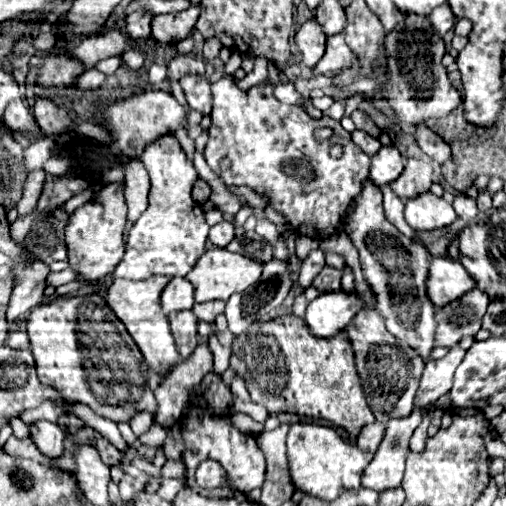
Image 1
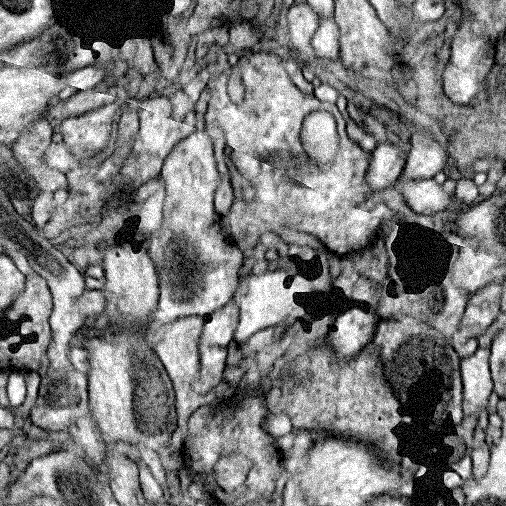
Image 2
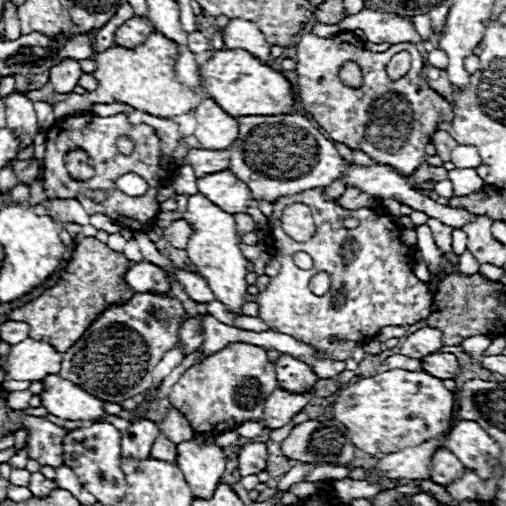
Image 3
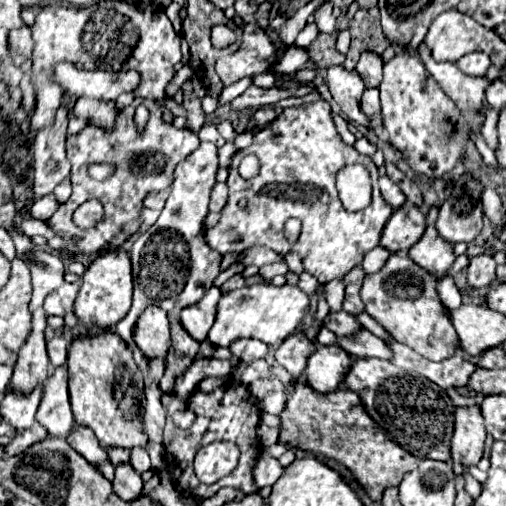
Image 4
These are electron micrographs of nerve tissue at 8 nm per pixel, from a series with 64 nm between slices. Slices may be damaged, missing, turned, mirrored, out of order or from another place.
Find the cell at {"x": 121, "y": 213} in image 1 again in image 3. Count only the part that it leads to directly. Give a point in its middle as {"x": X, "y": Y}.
{"x": 244, "y": 88}

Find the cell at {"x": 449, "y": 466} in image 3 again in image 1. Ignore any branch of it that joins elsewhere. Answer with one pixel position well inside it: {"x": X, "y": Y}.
{"x": 442, "y": 17}

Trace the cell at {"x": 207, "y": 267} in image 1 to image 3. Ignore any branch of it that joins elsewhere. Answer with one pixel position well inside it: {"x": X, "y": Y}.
{"x": 213, "y": 253}

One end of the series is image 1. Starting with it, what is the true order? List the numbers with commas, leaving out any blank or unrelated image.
1, 2, 4, 3

